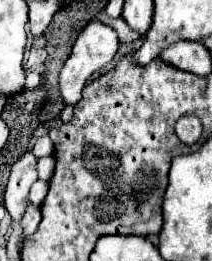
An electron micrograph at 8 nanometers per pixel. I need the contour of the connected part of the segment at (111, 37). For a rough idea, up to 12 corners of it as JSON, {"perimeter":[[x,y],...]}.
{"perimeter":[[98,19],[80,31],[60,71],[64,103],[118,51],[116,31]]}

